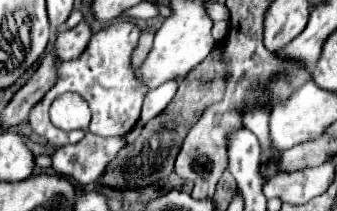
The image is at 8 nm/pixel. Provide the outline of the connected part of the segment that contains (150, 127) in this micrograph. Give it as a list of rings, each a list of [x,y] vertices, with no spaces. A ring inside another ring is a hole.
[[[214,48],[212,54],[180,82],[180,88],[178,88],[174,100],[170,102],[170,106],[160,116],[152,118],[142,128],[142,134],[136,138],[136,142],[126,144],[118,152],[114,162],[110,162],[110,166],[106,166],[106,174],[102,174],[100,184],[108,186],[108,188],[116,188],[116,190],[130,190],[130,188],[144,188],[144,186],[150,186],[150,182],[168,178],[170,172],[174,170],[174,160],[180,152],[182,140],[184,140],[186,132],[190,130],[190,126],[200,118],[200,114],[204,112],[206,106],[222,100],[224,70],[226,70],[226,64],[220,60],[220,50]],[[206,82],[212,82],[212,88],[202,90],[202,84],[206,84]]]

